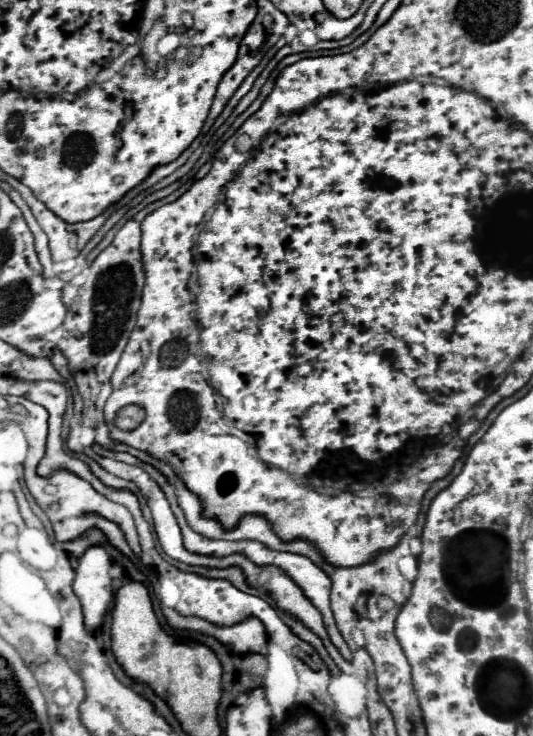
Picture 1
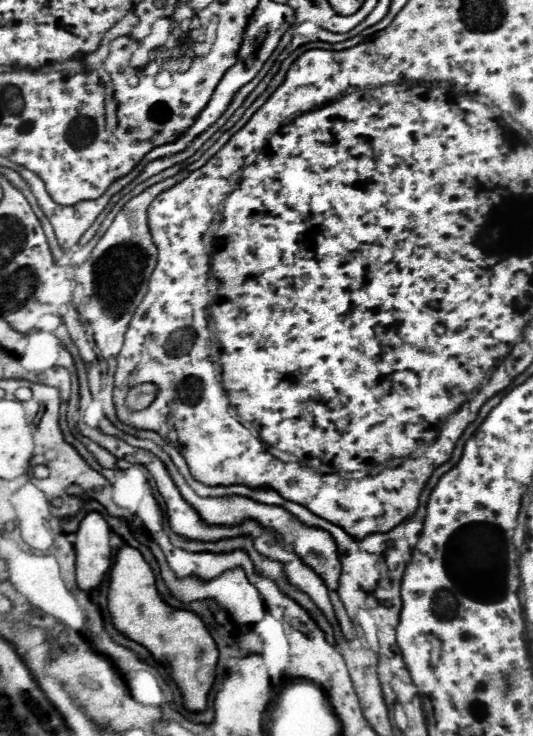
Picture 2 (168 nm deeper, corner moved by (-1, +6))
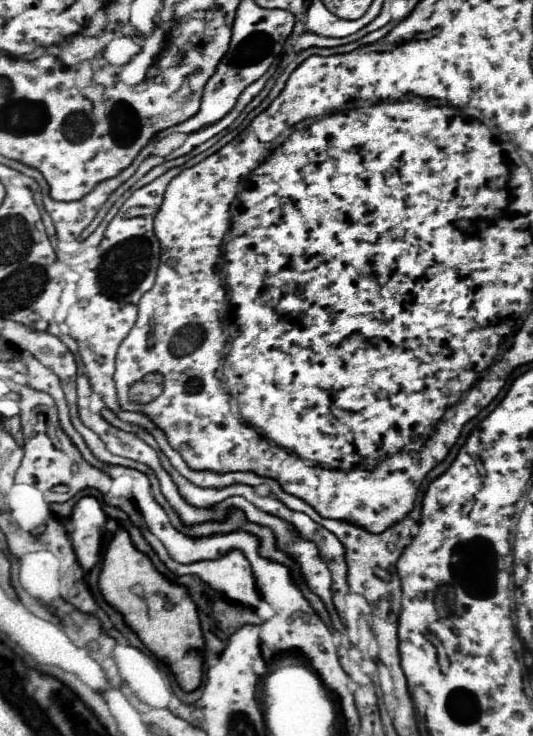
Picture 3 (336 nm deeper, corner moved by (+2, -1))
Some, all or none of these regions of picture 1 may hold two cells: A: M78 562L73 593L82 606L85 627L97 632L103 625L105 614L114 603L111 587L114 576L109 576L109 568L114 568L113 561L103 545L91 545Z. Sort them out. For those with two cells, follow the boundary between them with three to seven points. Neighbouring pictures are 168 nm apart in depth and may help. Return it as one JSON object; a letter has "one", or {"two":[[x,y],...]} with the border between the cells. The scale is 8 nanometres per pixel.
{"A":"one"}

